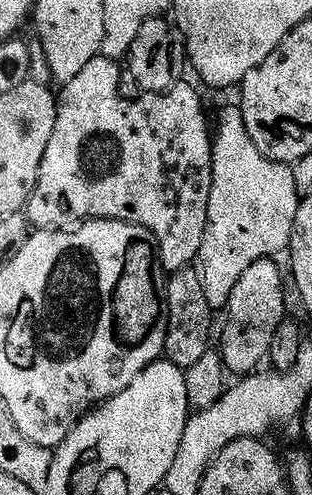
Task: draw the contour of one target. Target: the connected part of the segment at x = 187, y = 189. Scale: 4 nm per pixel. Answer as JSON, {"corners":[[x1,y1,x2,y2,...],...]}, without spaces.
{"corners":[[101,54,90,62,69,84,63,85,58,96,56,106,56,121,54,122,54,134,50,134,50,146,46,146,46,154,42,158,42,166,38,174,36,189,28,200,26,215,29,225,40,230,64,230,69,226,79,225,86,220,121,220,127,224,137,224,152,232,152,239,158,245,158,260,168,274,180,272,197,263,202,242,208,225,208,207,210,206,210,186,212,185,212,141,213,133,208,133,208,116,204,113,204,104,200,96,192,88,187,88,184,82,168,89,163,94,144,94,141,100,131,104,128,100,120,100,120,68,117,61,109,60]]}

